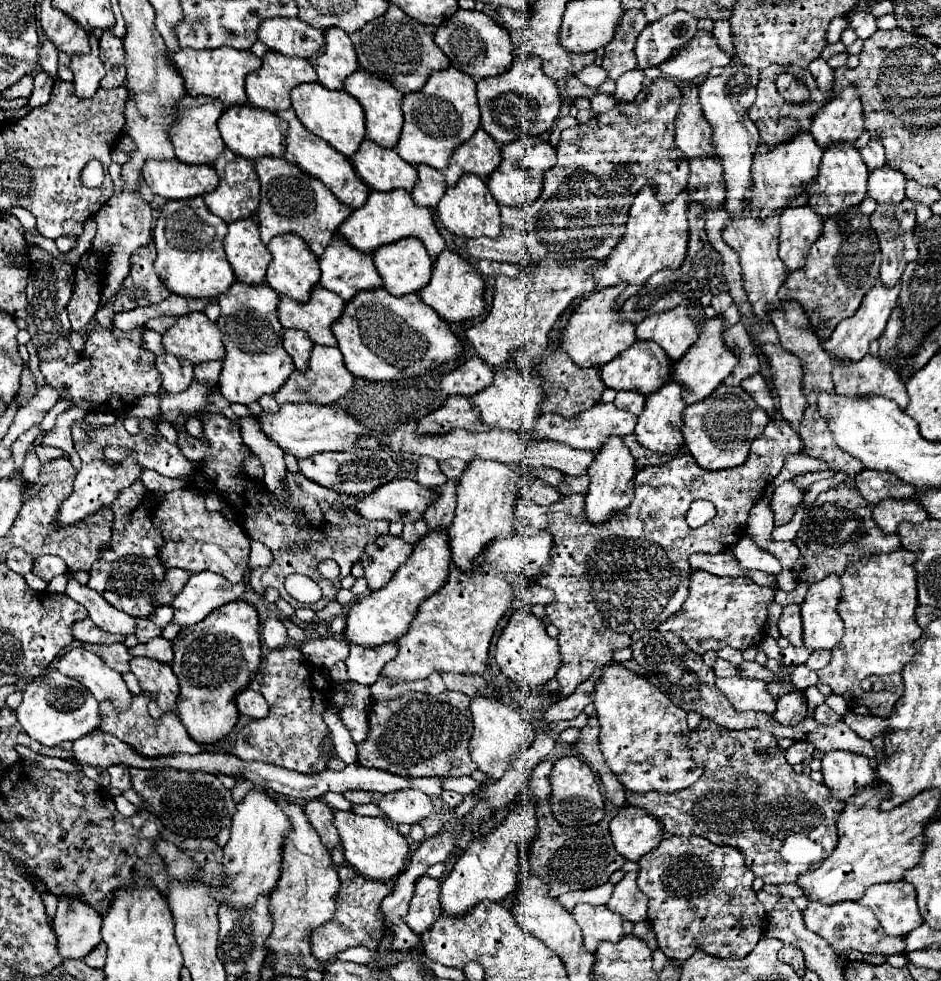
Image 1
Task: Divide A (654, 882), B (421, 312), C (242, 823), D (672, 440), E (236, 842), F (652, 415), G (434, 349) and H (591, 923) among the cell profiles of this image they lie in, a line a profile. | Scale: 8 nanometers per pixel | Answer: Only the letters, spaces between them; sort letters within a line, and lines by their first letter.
A
B G
C E
D F
H

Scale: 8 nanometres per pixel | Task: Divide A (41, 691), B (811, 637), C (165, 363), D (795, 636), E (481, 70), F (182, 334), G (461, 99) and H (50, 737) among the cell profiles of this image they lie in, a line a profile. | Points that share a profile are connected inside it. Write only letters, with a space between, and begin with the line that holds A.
A H
B
C
D
E
F
G

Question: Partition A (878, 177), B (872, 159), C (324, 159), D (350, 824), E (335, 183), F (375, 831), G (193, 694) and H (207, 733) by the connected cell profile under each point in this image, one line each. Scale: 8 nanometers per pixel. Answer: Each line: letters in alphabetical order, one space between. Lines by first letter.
A
B
C E
D F
G H

